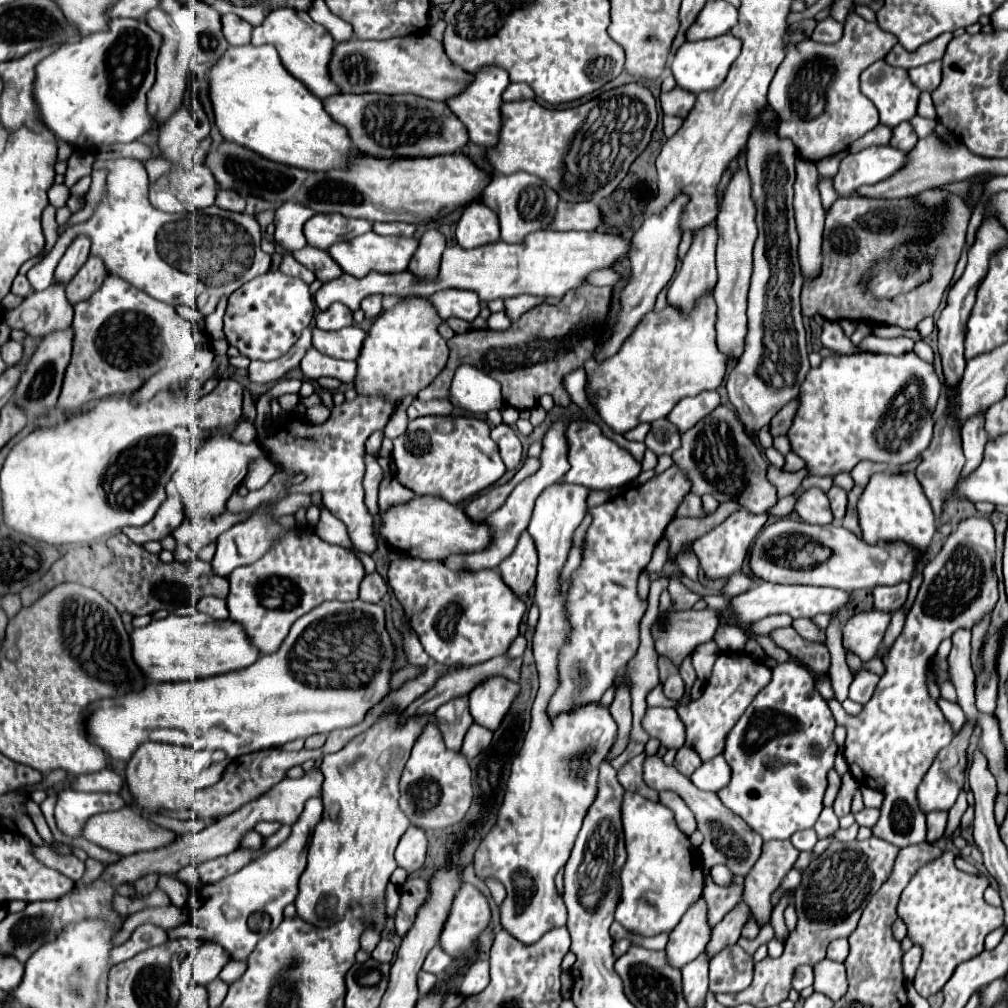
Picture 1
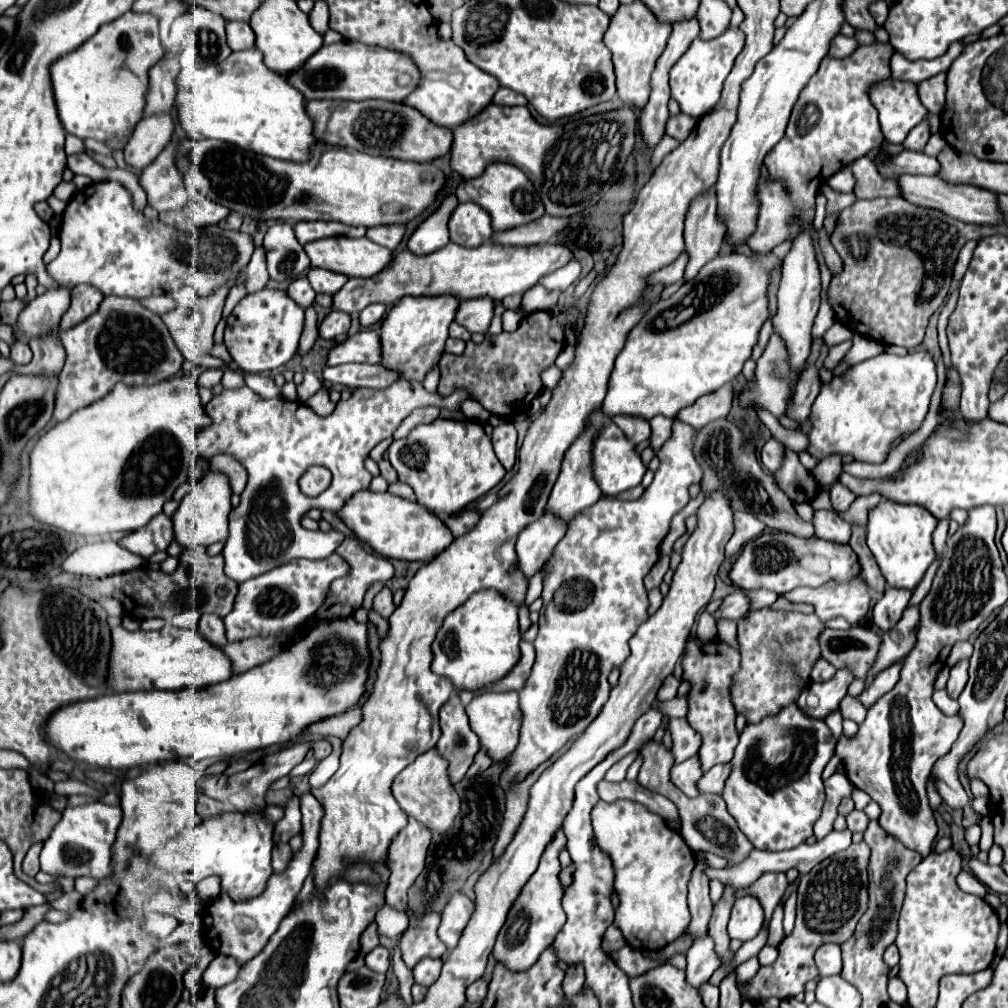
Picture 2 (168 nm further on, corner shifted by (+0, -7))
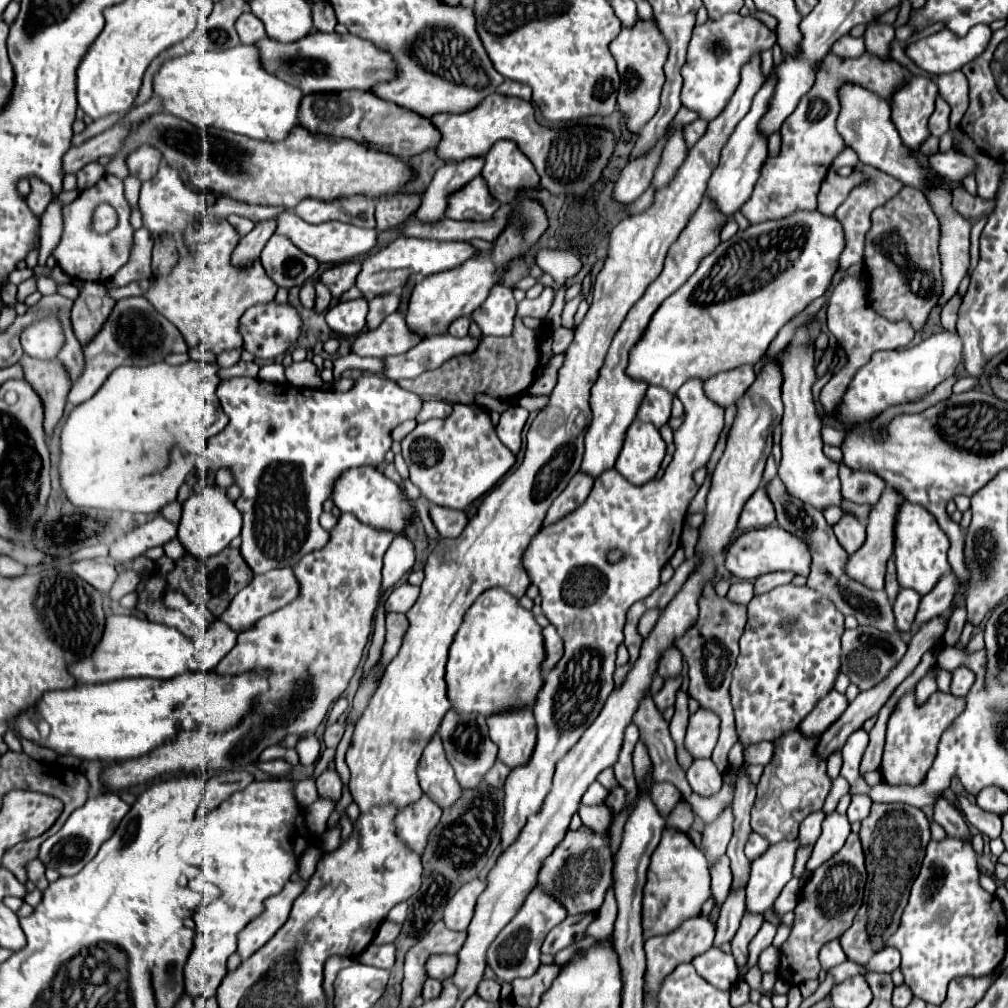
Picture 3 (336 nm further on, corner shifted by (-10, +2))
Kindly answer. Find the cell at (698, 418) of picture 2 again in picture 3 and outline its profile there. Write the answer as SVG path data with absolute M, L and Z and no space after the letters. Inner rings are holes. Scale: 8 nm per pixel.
M754 365L752 367L738 367L736 371L722 371L704 383L706 395L722 407L732 405L738 397L746 393L746 389L756 379Z

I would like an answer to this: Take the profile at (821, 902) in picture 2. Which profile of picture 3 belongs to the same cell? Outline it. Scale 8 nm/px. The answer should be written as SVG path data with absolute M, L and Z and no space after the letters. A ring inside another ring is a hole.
M850 833L844 847L822 867L818 867L800 891L800 899L794 909L792 931L784 941L784 945L780 947L782 953L780 977L786 983L800 985L808 979L818 979L820 973L818 951L828 941L838 939L852 925L852 919L862 905L864 883L866 883L866 869L864 869L864 853L860 837L856 833Z

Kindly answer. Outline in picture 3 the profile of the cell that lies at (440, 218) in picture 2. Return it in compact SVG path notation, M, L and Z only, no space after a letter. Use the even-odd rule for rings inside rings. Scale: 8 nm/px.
M472 157L456 163L446 163L440 167L430 181L422 207L416 213L418 221L440 221L444 219L444 209L448 205L448 195L462 189L468 181L472 181L476 175L480 175L484 167L484 157Z

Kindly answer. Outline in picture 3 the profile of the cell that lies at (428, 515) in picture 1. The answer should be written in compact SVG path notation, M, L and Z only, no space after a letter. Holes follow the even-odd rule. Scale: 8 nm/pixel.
M354 467L344 471L344 475L340 475L340 479L336 479L336 483L332 485L330 497L342 513L352 513L356 515L356 519L376 529L390 529L398 533L410 523L412 517L410 499L400 491L394 481L384 477L384 473L374 467Z

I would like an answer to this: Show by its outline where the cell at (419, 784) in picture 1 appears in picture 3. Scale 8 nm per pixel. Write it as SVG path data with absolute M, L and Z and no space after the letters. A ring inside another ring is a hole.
M434 735L426 745L418 763L418 781L422 791L442 809L450 807L462 793L452 765L448 763L440 735Z

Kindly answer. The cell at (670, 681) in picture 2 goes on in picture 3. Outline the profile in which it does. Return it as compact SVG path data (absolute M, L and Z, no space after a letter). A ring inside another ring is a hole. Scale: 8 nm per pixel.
M668 647L658 661L658 673L660 677L666 679L666 677L680 675L680 671L682 671L682 655L676 647Z

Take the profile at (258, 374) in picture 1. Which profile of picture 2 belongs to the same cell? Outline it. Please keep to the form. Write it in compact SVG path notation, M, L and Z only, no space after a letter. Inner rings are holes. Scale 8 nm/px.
M310 306L308 312L306 312L306 322L304 322L304 332L302 332L302 338L300 338L300 344L298 344L298 356L306 356L310 352L310 348L316 344L316 338L318 338L318 326L316 326L316 312L314 308Z

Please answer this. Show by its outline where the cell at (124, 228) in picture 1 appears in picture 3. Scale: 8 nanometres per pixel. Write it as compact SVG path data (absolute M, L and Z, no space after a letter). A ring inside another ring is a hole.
M104 175L98 181L96 187L82 191L72 203L68 203L68 205L62 207L64 229L62 229L60 243L52 251L52 257L62 267L62 271L66 275L70 275L72 279L102 281L102 283L106 283L128 261L130 247L132 247L132 235L134 235L134 229L132 229L132 225L130 225L128 219L130 219L130 207L128 207L126 199L124 199L122 179L118 179L114 175ZM104 201L110 203L116 209L116 213L118 213L118 225L110 233L98 235L98 233L94 233L90 229L90 221L92 221L94 207L100 205L100 203L104 203Z

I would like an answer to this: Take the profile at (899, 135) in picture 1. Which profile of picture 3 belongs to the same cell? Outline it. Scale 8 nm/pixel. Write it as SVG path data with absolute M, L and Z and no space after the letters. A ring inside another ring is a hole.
M938 95L938 99L936 99L936 111L932 113L930 123L928 123L928 129L930 129L932 135L940 137L940 135L944 135L948 131L948 115L950 115L948 103Z

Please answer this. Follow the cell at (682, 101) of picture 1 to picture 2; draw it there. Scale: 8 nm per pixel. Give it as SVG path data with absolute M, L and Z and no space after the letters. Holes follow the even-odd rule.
M680 112L678 116L670 116L670 118L668 118L668 122L666 122L666 134L682 142L682 140L686 140L688 134L694 130L696 122L698 122L696 118Z

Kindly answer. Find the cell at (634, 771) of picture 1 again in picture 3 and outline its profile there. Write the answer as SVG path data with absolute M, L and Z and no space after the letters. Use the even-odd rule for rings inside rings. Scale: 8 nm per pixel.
M612 767L604 769L604 771L598 775L596 781L598 781L602 787L606 787L608 791L612 791L612 789L618 787L618 783L616 783L616 779L614 779L614 771L612 771Z

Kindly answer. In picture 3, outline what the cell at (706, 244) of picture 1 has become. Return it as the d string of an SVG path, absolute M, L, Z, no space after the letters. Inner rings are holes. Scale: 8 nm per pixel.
M770 73L768 79L764 81L764 87L760 87L760 91L754 95L754 101L752 101L750 111L736 125L734 133L730 135L728 143L724 145L720 163L718 163L718 167L714 169L714 173L712 173L710 181L708 181L706 195L728 217L732 217L732 213L736 209L740 209L748 201L748 197L752 195L754 183L758 181L760 169L762 169L764 161L768 159L768 137L766 135L760 135L758 123L760 123L760 115L764 115L764 111L768 111L768 103L772 101L772 87L776 87L776 79L772 79L772 73Z

